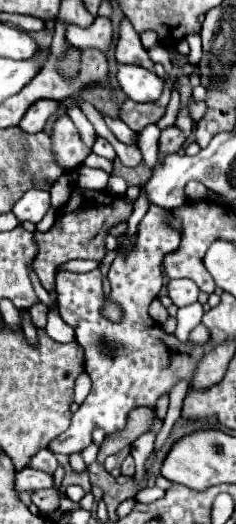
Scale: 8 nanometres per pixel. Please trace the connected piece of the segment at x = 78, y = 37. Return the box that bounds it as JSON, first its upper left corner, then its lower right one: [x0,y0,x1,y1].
[65,17,113,55]

